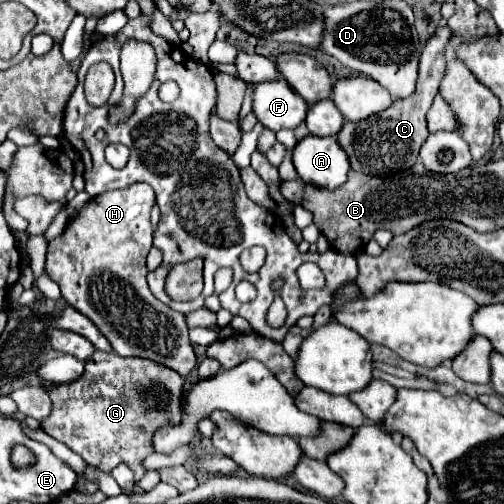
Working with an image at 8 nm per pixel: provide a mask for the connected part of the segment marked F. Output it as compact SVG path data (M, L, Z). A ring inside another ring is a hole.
M284 79L256 83L254 87L254 113L266 129L296 129L306 119L308 107Z

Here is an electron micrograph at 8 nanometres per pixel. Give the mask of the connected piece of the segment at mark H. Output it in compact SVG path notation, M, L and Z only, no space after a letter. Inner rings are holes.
M132 183L126 189L92 197L62 235L48 243L46 271L60 285L62 297L96 323L118 355L144 357L186 377L196 365L186 315L164 307L146 283L146 255L152 249L152 205L154 191L148 183Z

